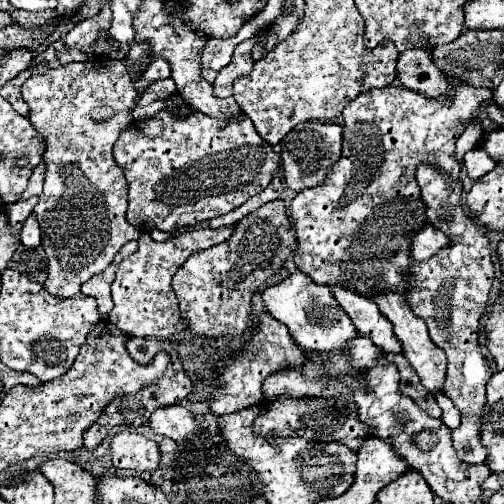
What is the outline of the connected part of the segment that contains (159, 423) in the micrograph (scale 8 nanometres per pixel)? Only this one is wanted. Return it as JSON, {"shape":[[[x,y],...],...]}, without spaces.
{"shape":[[[172,405],[172,407],[154,411],[148,425],[152,427],[154,433],[166,435],[174,439],[176,443],[196,439],[196,419],[188,409],[180,405]]]}

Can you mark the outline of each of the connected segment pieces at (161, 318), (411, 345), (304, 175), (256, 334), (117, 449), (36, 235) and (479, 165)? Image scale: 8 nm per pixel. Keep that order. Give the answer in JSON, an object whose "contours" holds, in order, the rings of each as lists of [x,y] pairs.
{"contours":[[[[234,225],[220,227],[220,229],[182,231],[164,243],[156,243],[150,237],[150,233],[142,233],[138,239],[138,251],[132,253],[128,259],[124,259],[120,263],[122,267],[116,271],[116,279],[112,283],[114,309],[110,311],[108,321],[132,337],[168,339],[170,335],[184,331],[188,325],[180,317],[180,311],[178,311],[178,301],[170,285],[172,275],[192,253],[224,243],[230,237],[232,229]]],[[[392,291],[384,293],[384,295],[378,295],[376,297],[376,305],[380,307],[382,315],[386,319],[390,319],[390,323],[394,325],[394,333],[398,337],[398,341],[402,343],[402,349],[404,349],[404,357],[410,361],[410,365],[414,367],[414,371],[418,373],[422,385],[430,391],[430,393],[438,393],[442,391],[442,383],[444,383],[444,375],[446,375],[446,355],[442,349],[438,349],[432,339],[428,337],[428,331],[426,331],[426,323],[424,319],[420,319],[418,315],[412,313],[412,309],[408,307],[406,299],[402,295],[396,295]]],[[[306,121],[296,125],[286,139],[282,139],[282,151],[280,159],[284,163],[284,183],[288,189],[300,193],[308,187],[316,187],[322,183],[334,165],[334,161],[340,159],[342,153],[342,125],[336,123],[318,123],[318,121]]],[[[268,313],[258,315],[252,325],[250,341],[244,343],[242,349],[236,351],[230,361],[216,365],[218,367],[218,385],[210,393],[210,411],[216,415],[228,415],[228,413],[240,411],[242,407],[260,403],[264,397],[262,383],[266,377],[278,373],[278,371],[286,371],[286,369],[302,371],[304,363],[306,363],[306,355],[298,347],[298,343],[294,343],[294,337],[290,335],[288,327],[284,323],[278,323]]],[[[122,431],[112,439],[112,465],[126,471],[146,471],[160,467],[158,443],[144,435]]],[[[30,215],[24,225],[22,225],[22,231],[20,231],[20,241],[22,245],[26,247],[36,247],[40,245],[40,227],[38,227],[38,221],[34,215]]],[[[474,147],[464,155],[464,167],[472,179],[486,175],[490,169],[494,169],[494,165],[496,165],[496,161],[490,159],[490,155],[486,155],[486,151],[482,151],[482,147]]]]}

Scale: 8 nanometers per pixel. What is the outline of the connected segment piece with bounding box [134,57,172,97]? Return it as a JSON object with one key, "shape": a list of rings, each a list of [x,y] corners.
{"shape":[[[162,57],[154,59],[150,63],[150,67],[144,71],[142,79],[138,83],[134,83],[136,91],[138,91],[138,97],[142,95],[144,87],[148,87],[148,83],[154,83],[156,79],[166,79],[166,77],[170,77],[170,73],[172,73],[172,69],[170,69],[170,63],[166,59],[162,59]]]}

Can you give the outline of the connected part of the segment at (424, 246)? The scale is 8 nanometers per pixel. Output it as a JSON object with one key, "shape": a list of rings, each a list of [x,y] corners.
{"shape":[[[426,225],[412,241],[412,257],[416,261],[426,261],[448,245],[450,245],[450,239],[440,229]]]}

